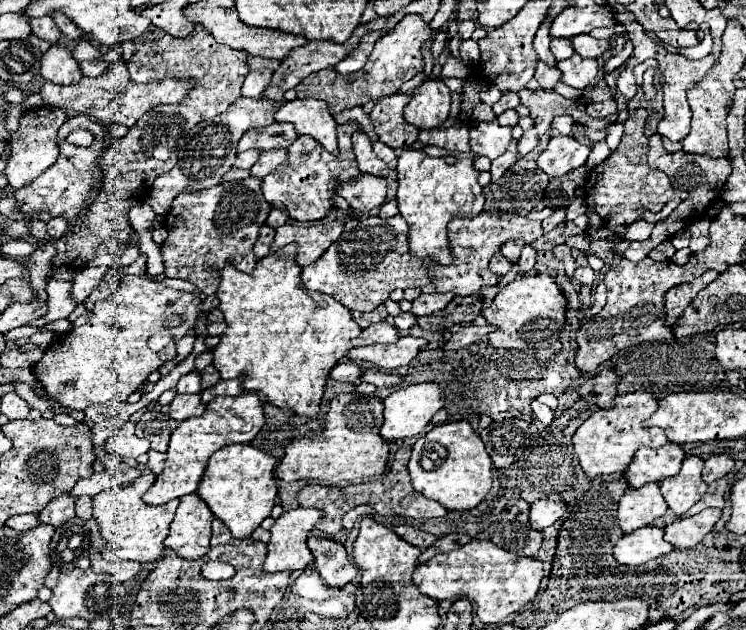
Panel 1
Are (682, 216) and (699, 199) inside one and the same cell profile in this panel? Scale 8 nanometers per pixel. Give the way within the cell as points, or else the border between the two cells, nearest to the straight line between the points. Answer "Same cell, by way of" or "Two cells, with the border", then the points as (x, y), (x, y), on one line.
Same cell, by way of (691, 207)

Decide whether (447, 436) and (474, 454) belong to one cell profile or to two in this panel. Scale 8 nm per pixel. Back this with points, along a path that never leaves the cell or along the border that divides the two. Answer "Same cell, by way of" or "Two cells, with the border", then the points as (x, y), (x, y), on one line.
Same cell, by way of (461, 444)

